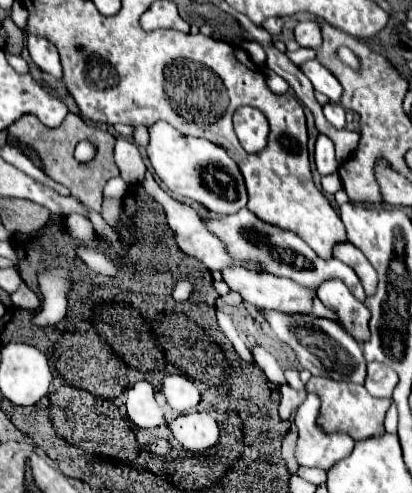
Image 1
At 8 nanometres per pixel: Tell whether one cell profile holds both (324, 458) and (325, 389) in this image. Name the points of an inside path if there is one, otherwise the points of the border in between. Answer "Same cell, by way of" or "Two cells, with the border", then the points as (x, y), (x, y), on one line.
Two cells, with the border (308, 393), (316, 394), (319, 397), (320, 410), (316, 419), (316, 425), (321, 429), (321, 432), (328, 435), (343, 433), (352, 439)

